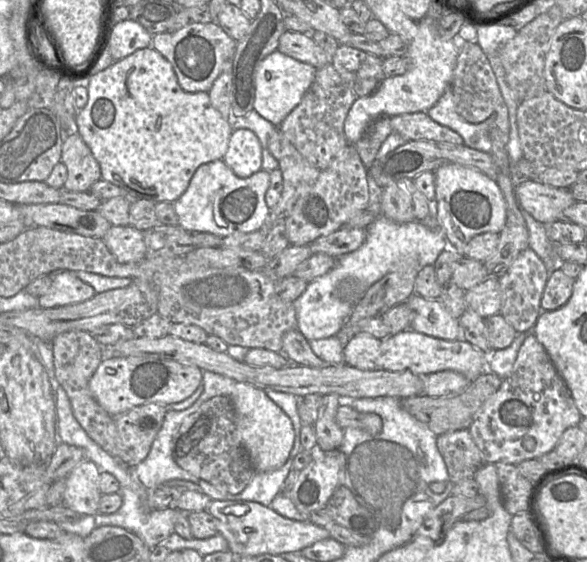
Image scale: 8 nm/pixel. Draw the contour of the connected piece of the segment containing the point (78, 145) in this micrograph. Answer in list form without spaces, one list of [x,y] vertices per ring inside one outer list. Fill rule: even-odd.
[[[78,132],[66,134],[61,162],[68,172],[63,187],[66,191],[87,192],[102,177],[98,161]]]

